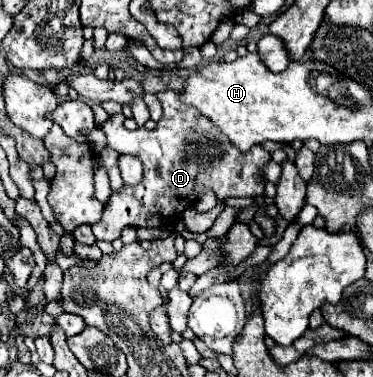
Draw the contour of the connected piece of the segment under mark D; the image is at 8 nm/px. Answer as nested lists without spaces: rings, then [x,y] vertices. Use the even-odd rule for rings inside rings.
[[[158,92],[156,98],[164,110],[158,128],[136,128],[134,132],[128,132],[122,124],[124,114],[110,116],[100,126],[106,134],[106,144],[112,150],[132,154],[142,160],[144,178],[136,186],[122,186],[122,190],[110,194],[100,222],[92,226],[96,240],[112,242],[120,238],[126,226],[160,228],[162,220],[168,226],[176,222],[182,210],[200,198],[206,188],[212,188],[218,200],[228,196],[238,198],[264,194],[266,180],[262,178],[262,168],[270,160],[270,154],[262,146],[242,154],[228,142],[228,138],[224,138],[224,134],[220,134],[220,130],[216,130],[216,126],[212,126],[206,118],[200,118],[192,106],[186,106],[180,100],[180,92]]]

